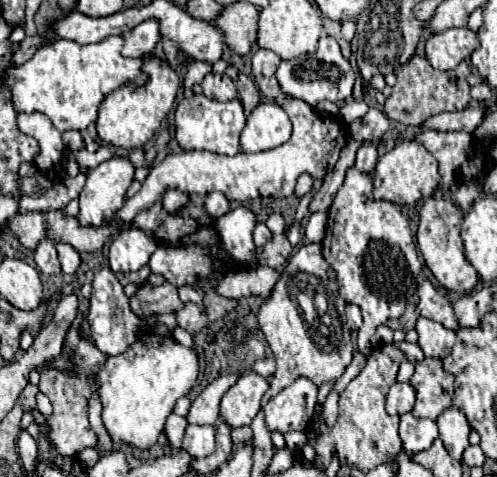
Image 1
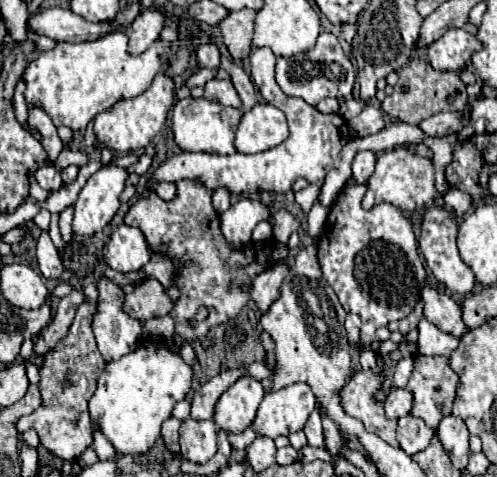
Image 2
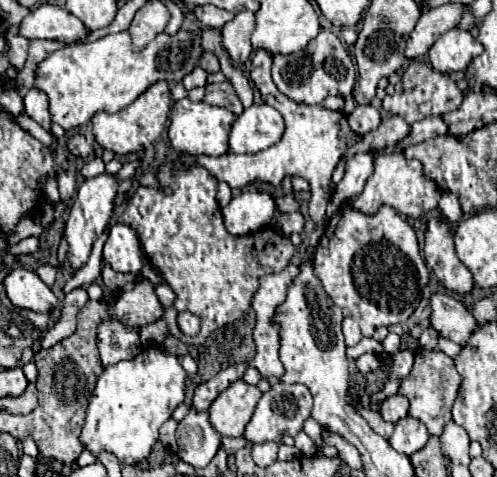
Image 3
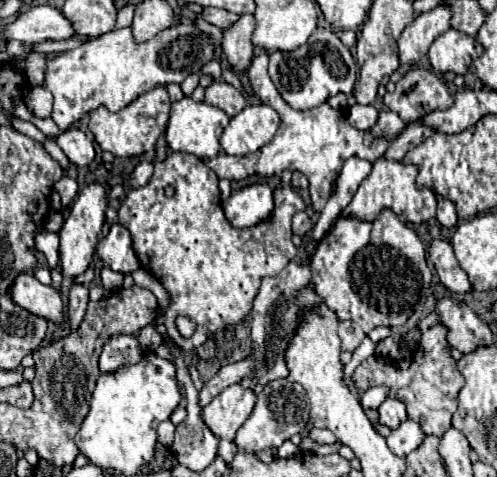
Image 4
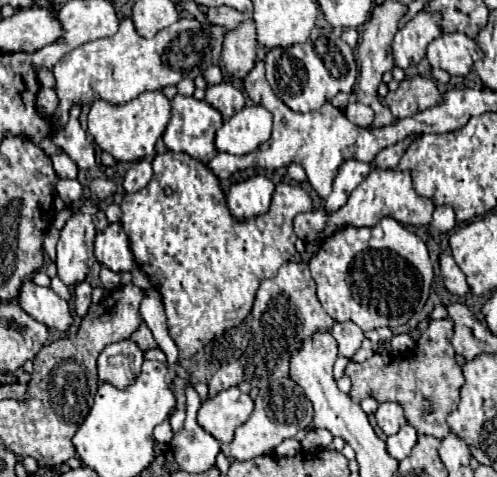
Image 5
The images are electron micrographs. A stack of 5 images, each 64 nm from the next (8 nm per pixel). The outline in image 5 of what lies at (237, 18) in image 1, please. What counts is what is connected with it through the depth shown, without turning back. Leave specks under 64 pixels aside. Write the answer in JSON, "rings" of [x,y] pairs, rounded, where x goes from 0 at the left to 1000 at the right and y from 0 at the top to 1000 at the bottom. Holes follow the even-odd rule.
{"rings":[[[491,42],[475,63],[455,67],[447,130],[471,168],[487,168],[515,134],[515,59],[511,42]]]}

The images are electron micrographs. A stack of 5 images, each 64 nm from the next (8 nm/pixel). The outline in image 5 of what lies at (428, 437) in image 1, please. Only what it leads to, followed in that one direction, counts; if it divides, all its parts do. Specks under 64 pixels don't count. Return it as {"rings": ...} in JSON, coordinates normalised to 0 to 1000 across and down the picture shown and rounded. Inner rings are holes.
{"rings":[[[817,889],[813,897],[805,897],[805,906],[797,914],[777,918],[777,943],[789,960],[813,964],[829,948],[829,939],[837,931],[837,918],[841,918],[837,901],[825,889]]]}

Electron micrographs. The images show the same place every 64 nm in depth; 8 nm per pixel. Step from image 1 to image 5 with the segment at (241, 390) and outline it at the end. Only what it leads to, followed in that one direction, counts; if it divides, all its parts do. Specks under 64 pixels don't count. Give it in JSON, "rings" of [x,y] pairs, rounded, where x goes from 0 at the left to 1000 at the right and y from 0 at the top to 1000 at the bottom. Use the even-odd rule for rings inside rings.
{"rings":[[[459,813],[431,834],[410,839],[394,881],[439,927],[459,931],[471,914],[471,901],[503,876],[507,860],[511,843],[499,826],[487,826],[479,813]]]}

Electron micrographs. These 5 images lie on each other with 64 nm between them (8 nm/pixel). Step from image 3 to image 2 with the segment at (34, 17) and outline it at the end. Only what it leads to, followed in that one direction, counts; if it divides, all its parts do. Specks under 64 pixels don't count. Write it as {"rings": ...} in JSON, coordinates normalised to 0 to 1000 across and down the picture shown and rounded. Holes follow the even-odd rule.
{"rings":[[[93,17],[76,29],[64,29],[52,46],[56,63],[97,75],[113,88],[177,88],[197,84],[205,71],[225,63],[225,46],[217,50],[177,50],[165,34],[153,34],[133,17]]]}

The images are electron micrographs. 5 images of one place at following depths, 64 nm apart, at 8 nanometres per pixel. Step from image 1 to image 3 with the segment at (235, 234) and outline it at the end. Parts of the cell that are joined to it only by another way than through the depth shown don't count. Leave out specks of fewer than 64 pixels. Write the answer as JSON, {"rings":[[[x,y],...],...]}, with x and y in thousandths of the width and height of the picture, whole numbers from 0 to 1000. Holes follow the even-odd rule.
{"rings":[[[491,403],[471,411],[447,436],[451,470],[467,491],[499,491],[535,474],[555,444],[555,428],[539,403]]]}

